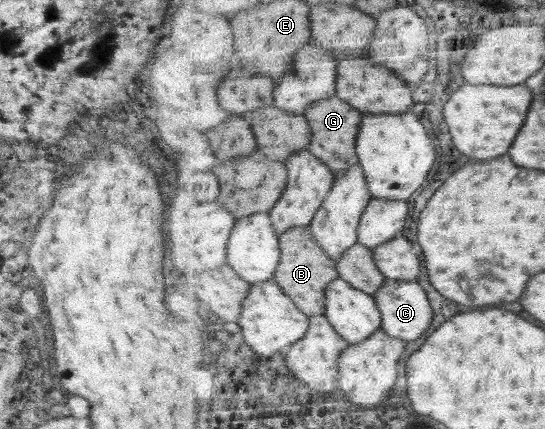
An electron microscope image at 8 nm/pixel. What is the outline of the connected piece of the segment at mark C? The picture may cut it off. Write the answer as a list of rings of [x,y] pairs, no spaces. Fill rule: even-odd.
[[[388,279],[386,285],[374,296],[382,311],[382,330],[396,338],[407,340],[409,343],[421,339],[435,319],[435,309],[431,305],[431,299],[418,281]]]

